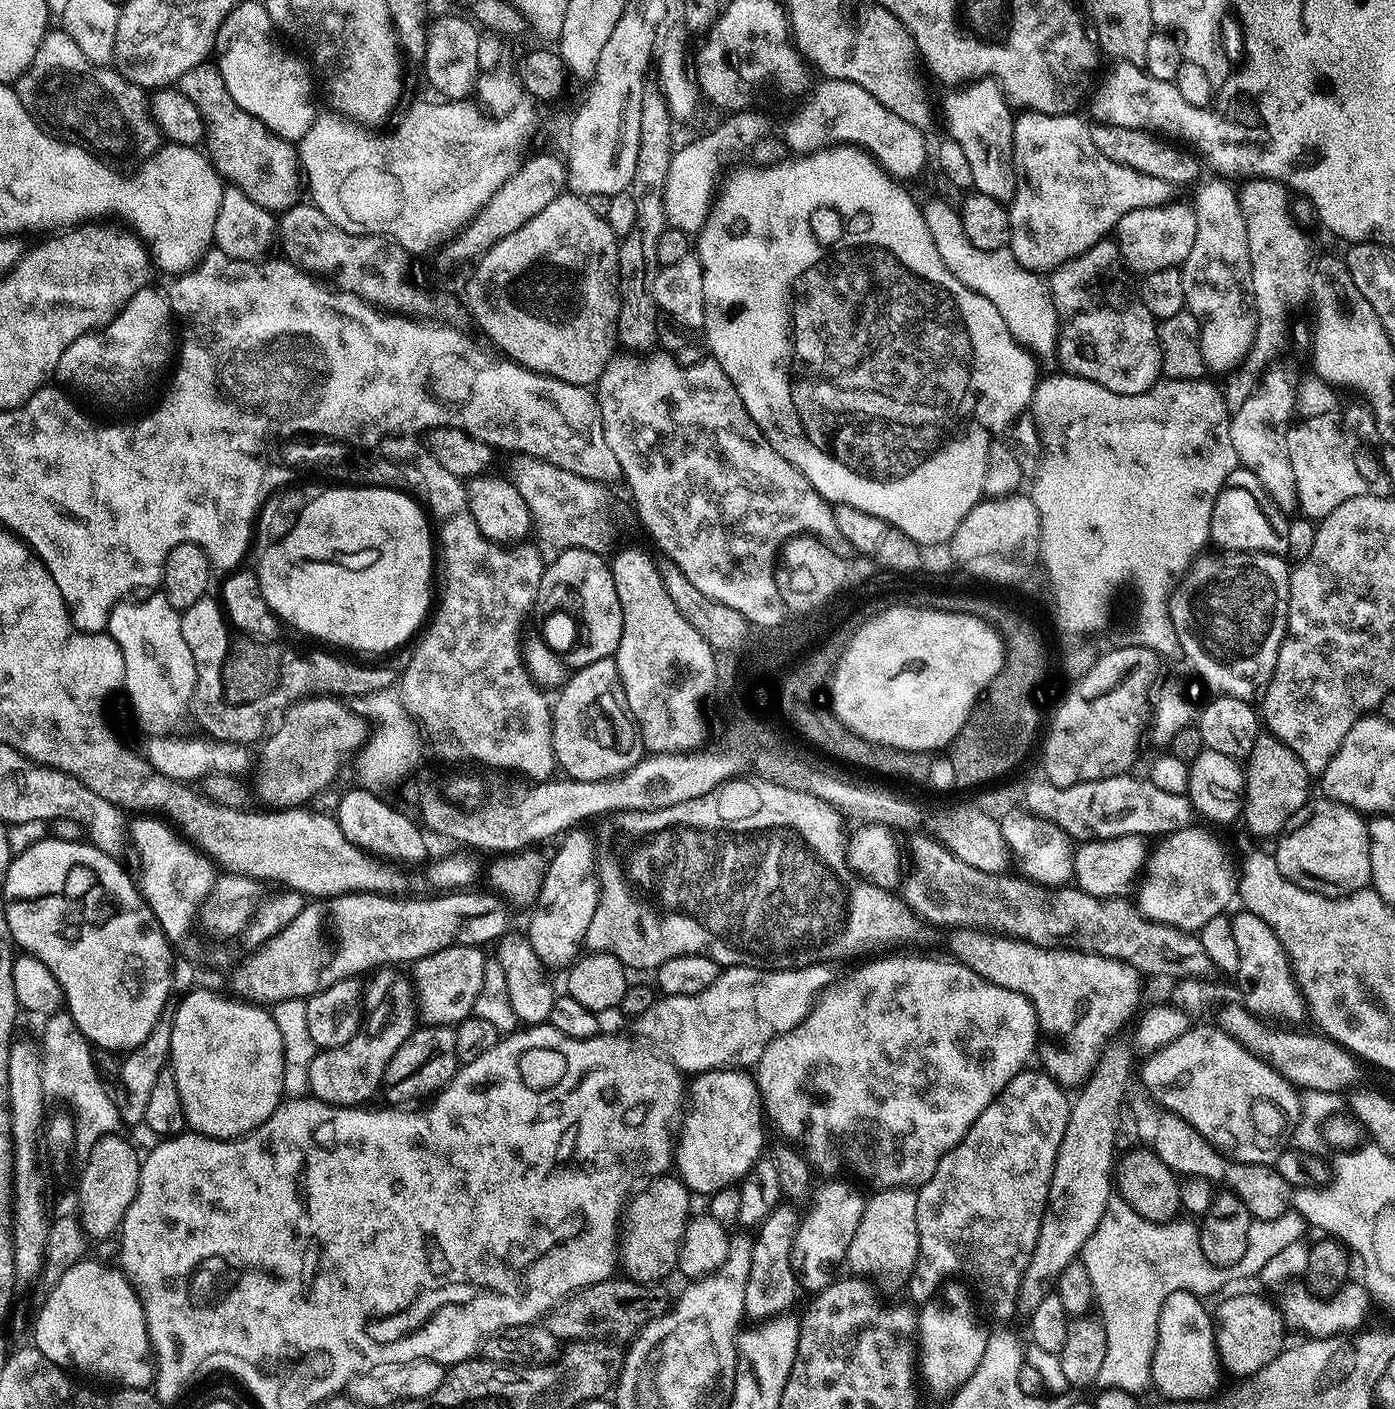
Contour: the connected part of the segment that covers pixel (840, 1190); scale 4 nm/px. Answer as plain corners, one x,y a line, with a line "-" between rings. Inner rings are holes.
828,1178
824,1185
811,1193
812,1209
801,1215
800,1225
792,1247
792,1268
796,1271
797,1281
817,1294
834,1279
835,1270
848,1259
848,1247
862,1222
865,1193
860,1193
852,1184
840,1178
-
820,1188
820,1189
819,1189

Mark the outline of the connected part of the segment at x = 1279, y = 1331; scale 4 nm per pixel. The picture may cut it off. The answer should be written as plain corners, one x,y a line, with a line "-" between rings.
1240,1292
1237,1296
1228,1296
1214,1308
1214,1327
1216,1330
1216,1350
1220,1353
1223,1365
1233,1368
1240,1376
1255,1377
1286,1347
1284,1313
1275,1308
1267,1295
1256,1292

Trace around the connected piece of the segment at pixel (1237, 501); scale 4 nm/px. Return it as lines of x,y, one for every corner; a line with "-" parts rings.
1237,466
1230,474
1230,478
1226,478
1224,488
1222,491
1220,491
1218,498
1214,502
1214,514
1210,518
1210,540
1213,545
1216,543
1217,546
1220,547
1217,549
1223,550
1228,554
1233,552
1273,552
1275,556
1284,556
1285,553
1287,553
1287,532
1289,521
1289,517
1282,514
1282,509
1276,505
1276,501
1273,500
1272,495
1268,493
1268,489
1263,488
1254,478
1254,474
1250,470

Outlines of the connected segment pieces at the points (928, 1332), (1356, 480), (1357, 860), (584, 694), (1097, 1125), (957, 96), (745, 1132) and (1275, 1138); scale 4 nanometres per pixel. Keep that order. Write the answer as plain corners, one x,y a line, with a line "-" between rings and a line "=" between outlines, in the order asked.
960,1278
945,1281
939,1294
927,1301
917,1315
918,1366
934,1390
954,1392
977,1370
986,1350
990,1332
980,1322
971,1300
971,1287
=
1336,412
1318,414
1317,417
1305,416
1300,422
1293,423
1287,431
1296,502
1305,517
1319,522
1344,502
1369,495
1370,486
1362,482
1362,474
1358,474
1353,441
=
1309,799
1288,819
1275,841
1276,865
1282,875
1299,888
1323,896
1349,896
1369,887
1372,878
1370,842
1365,817
1337,800
=
615,659
603,660
602,662
590,662
590,666
585,668
575,669
565,679
562,687
559,689
558,695
560,697
554,700
551,705
552,710
552,753
556,755
556,763
558,765
559,771
563,773
565,777
569,780
600,780
600,779
610,779
612,776
620,776
622,773
630,770
641,757
645,755
646,749
644,747
644,741
640,738
640,729
636,727
635,723
627,722
628,724
608,724
612,720
612,704
618,704
618,706
624,704
624,688
620,685
620,675
616,669
=
1120,1038
1113,1039
1100,1053
1092,1075
1077,1091
1081,1092
1071,1101
1066,1134
1058,1150
1048,1195
1048,1208
1044,1211
1038,1242
1028,1263
1026,1280
1029,1285
1055,1281
1060,1272
1083,1253
1090,1234
1094,1234
1098,1222
1102,1222
1102,1214
1114,1194
1114,1157
1118,1152
1116,1122
1126,1104
1124,1091
1132,1076
1132,1056
1134,1048
1131,1043
1123,1044
=
981,78
953,87
944,96
944,128
947,139
958,142
970,161
974,174
972,188
1001,202
1011,201
1016,192
1016,167
1014,166
1014,112
1004,89
992,78
=
719,1068
713,1072
701,1072
693,1079
696,1080
693,1084
691,1081
688,1121
681,1132
679,1129
678,1143
674,1148
674,1168
689,1193
701,1192
701,1197
707,1198
718,1190
739,1185
746,1173
761,1160
766,1116
762,1111
760,1085
748,1075
747,1071
738,1068
=
1193,1026
1170,1046
1151,1053
1144,1064
1144,1088
1161,1104
1165,1113
1180,1116
1208,1140
1218,1153
1237,1164
1271,1165
1282,1151
1283,1140
1301,1123
1301,1093
1278,1070
1258,1058
1223,1027

